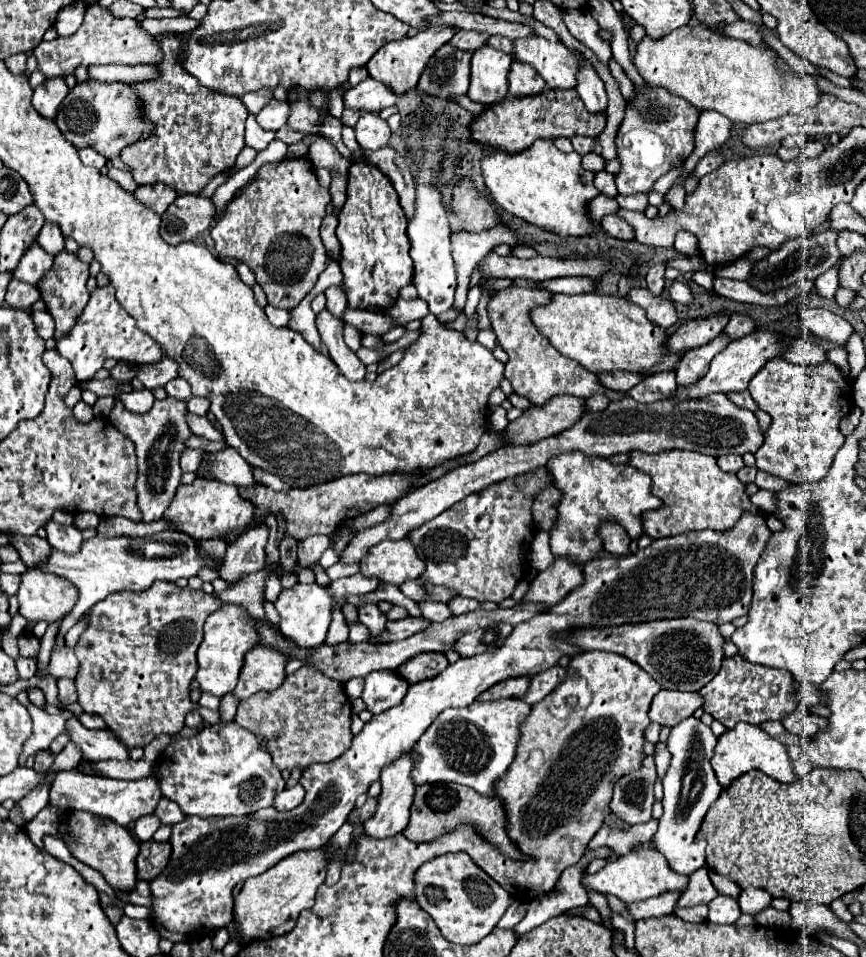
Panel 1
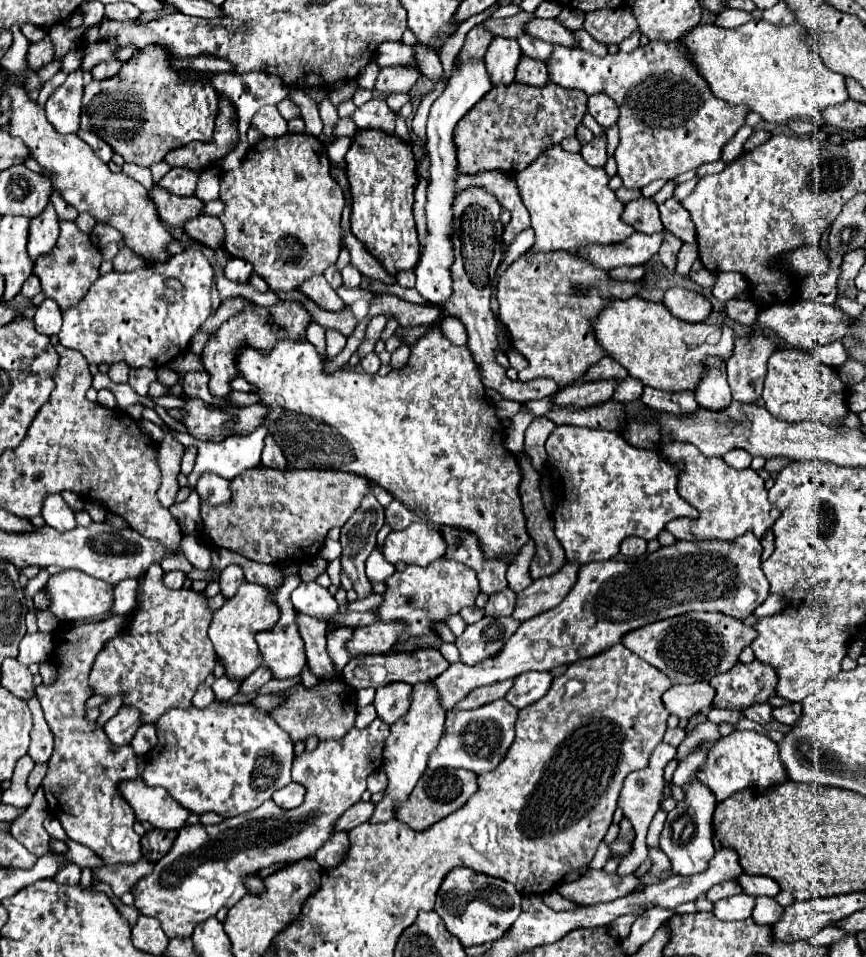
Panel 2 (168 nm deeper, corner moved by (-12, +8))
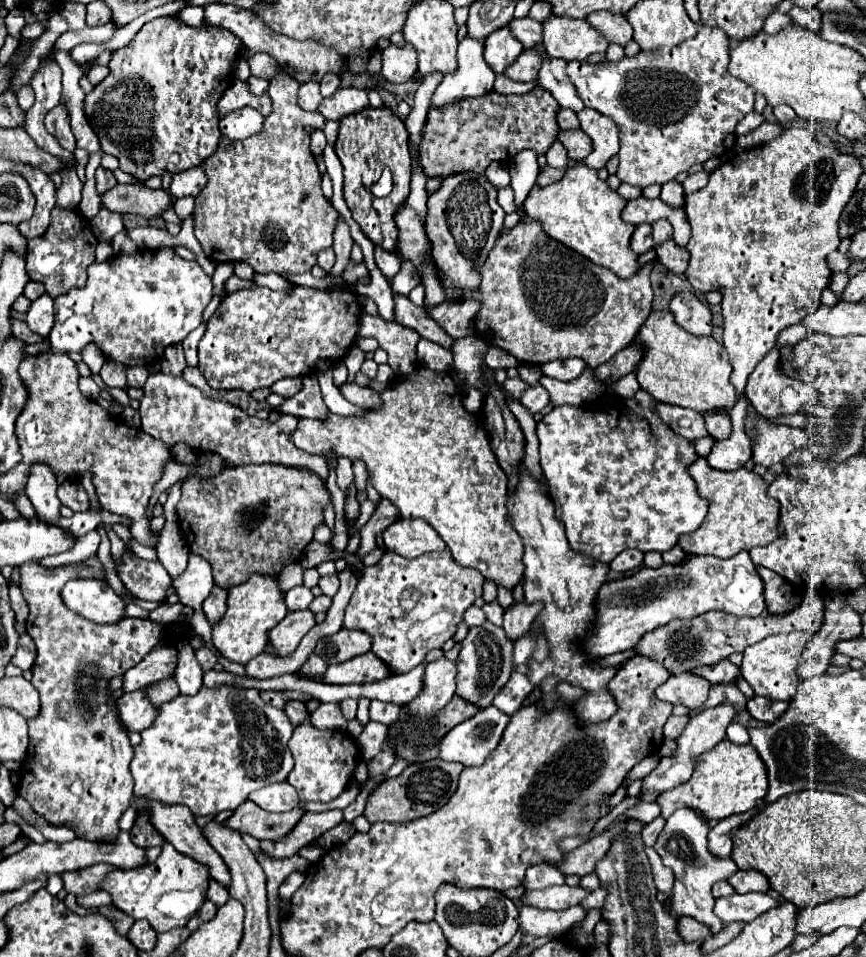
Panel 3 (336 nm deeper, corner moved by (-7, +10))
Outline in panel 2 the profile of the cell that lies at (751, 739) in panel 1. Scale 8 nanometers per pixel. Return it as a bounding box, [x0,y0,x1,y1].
[696,730,788,802]

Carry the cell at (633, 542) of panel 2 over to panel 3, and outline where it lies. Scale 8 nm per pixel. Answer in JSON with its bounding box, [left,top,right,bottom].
[611,548,643,572]

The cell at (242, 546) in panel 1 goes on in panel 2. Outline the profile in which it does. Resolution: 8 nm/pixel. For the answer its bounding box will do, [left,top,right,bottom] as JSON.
[220,564,244,600]

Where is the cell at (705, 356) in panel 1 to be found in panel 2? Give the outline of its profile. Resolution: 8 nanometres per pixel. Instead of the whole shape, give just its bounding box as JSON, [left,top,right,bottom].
[696,358,732,410]

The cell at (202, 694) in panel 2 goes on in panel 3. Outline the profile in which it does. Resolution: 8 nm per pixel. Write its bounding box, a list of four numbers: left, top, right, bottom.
[175,640,203,696]

